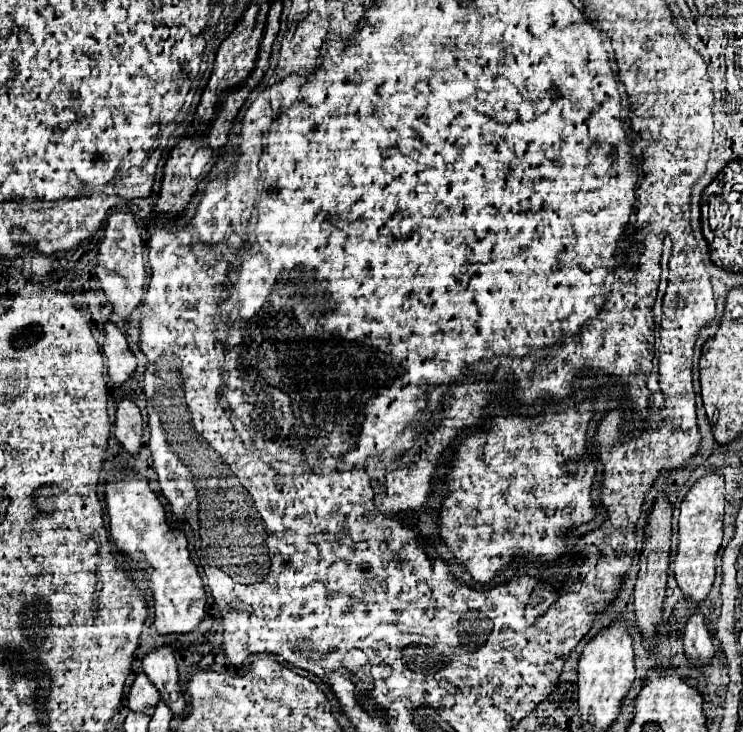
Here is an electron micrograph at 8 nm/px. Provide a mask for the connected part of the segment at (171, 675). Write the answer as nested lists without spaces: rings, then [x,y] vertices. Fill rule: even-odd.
[[[162,646],[142,660],[144,674],[158,688],[160,698],[172,710],[172,714],[182,714],[186,708],[186,700],[182,698],[182,690],[178,684],[178,668],[170,646]]]

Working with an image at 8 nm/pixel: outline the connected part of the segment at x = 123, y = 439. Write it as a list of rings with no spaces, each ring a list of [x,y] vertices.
[[[130,398],[118,402],[114,434],[128,454],[138,456],[142,446],[142,414]]]

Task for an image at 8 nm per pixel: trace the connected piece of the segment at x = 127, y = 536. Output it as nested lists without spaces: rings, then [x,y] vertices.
[[[134,472],[106,484],[106,504],[112,540],[128,558],[142,564],[146,576],[150,576],[148,580],[154,592],[156,630],[160,634],[190,634],[206,618],[206,594],[202,578],[190,560],[184,532],[168,526],[162,502],[150,490],[148,480]]]

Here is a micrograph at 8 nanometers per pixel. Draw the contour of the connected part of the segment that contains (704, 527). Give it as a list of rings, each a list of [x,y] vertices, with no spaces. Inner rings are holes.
[[[708,474],[698,480],[686,494],[680,508],[678,522],[678,556],[674,560],[674,574],[682,594],[692,602],[704,602],[714,584],[714,560],[722,542],[724,518],[724,482],[720,474]]]

